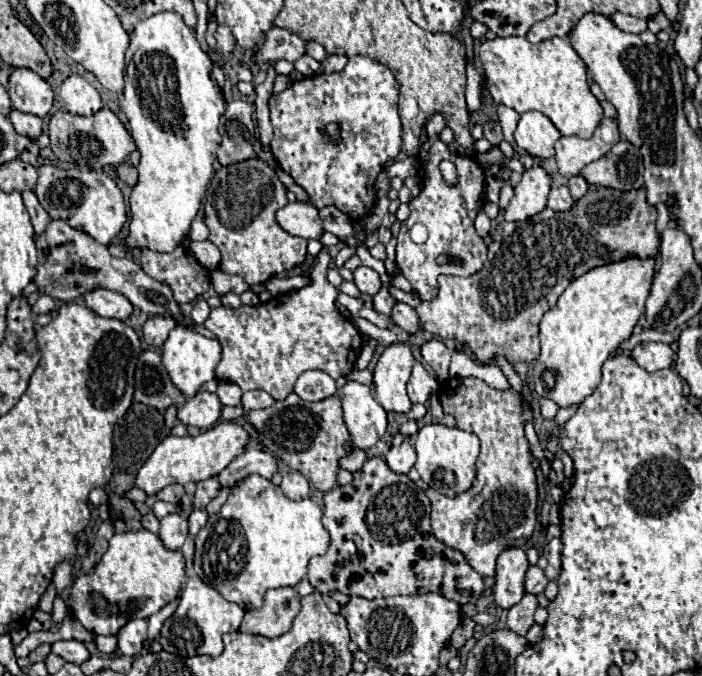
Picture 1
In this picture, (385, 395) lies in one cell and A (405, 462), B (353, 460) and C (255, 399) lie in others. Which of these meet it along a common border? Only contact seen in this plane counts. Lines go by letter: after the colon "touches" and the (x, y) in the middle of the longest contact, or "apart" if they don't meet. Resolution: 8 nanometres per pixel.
A: apart
B: apart
C: apart

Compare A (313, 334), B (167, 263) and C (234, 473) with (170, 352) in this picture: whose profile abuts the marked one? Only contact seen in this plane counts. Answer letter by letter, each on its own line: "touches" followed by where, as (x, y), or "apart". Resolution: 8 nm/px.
A: touches (221, 356)
B: apart
C: apart

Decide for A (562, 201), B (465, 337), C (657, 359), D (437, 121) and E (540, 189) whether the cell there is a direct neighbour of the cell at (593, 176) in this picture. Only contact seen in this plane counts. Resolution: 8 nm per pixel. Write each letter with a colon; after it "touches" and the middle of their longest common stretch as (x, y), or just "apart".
A: apart
B: touches (618, 188)
C: apart
D: apart
E: apart

